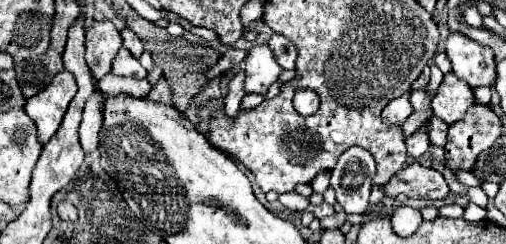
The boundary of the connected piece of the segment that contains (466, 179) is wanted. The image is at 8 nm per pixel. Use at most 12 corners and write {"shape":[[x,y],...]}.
{"shape":[[457,171],[455,176],[469,187],[480,186],[480,178],[470,171]]}

